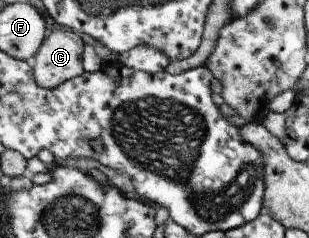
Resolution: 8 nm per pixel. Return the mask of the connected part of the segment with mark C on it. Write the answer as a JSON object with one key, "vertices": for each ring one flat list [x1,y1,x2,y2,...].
{"vertices":[[68,29,52,31,34,57,34,79,40,87,53,89,85,73,82,66,84,41]]}

